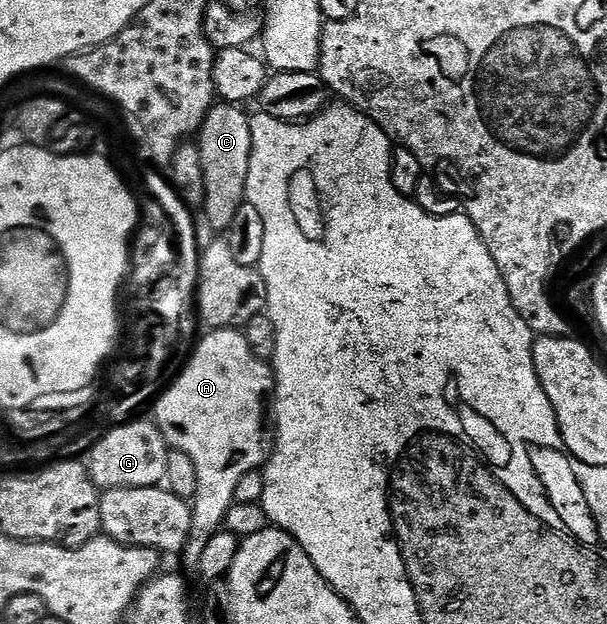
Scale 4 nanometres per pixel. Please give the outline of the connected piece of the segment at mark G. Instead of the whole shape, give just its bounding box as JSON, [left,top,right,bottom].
[87,419,170,490]

